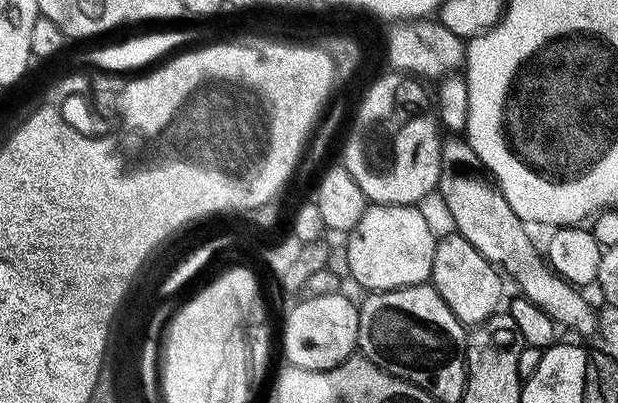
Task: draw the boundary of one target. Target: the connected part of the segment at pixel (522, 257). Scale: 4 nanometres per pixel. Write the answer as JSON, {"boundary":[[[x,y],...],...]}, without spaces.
{"boundary":[[[450,136],[441,143],[439,184],[436,190],[448,205],[448,210],[454,218],[455,231],[460,233],[464,239],[470,241],[470,244],[473,244],[474,248],[477,248],[478,252],[481,252],[489,263],[506,274],[508,272],[522,288],[525,296],[536,307],[540,308],[549,317],[548,319],[568,326],[579,337],[588,336],[590,338],[595,335],[599,319],[597,309],[592,308],[577,287],[570,285],[563,278],[553,273],[551,267],[545,262],[543,255],[538,254],[535,244],[526,232],[528,230],[527,225],[510,208],[509,202],[502,196],[499,187],[492,182],[489,175],[482,169],[477,153],[474,152],[473,146],[467,142],[467,139],[460,136]]]}

